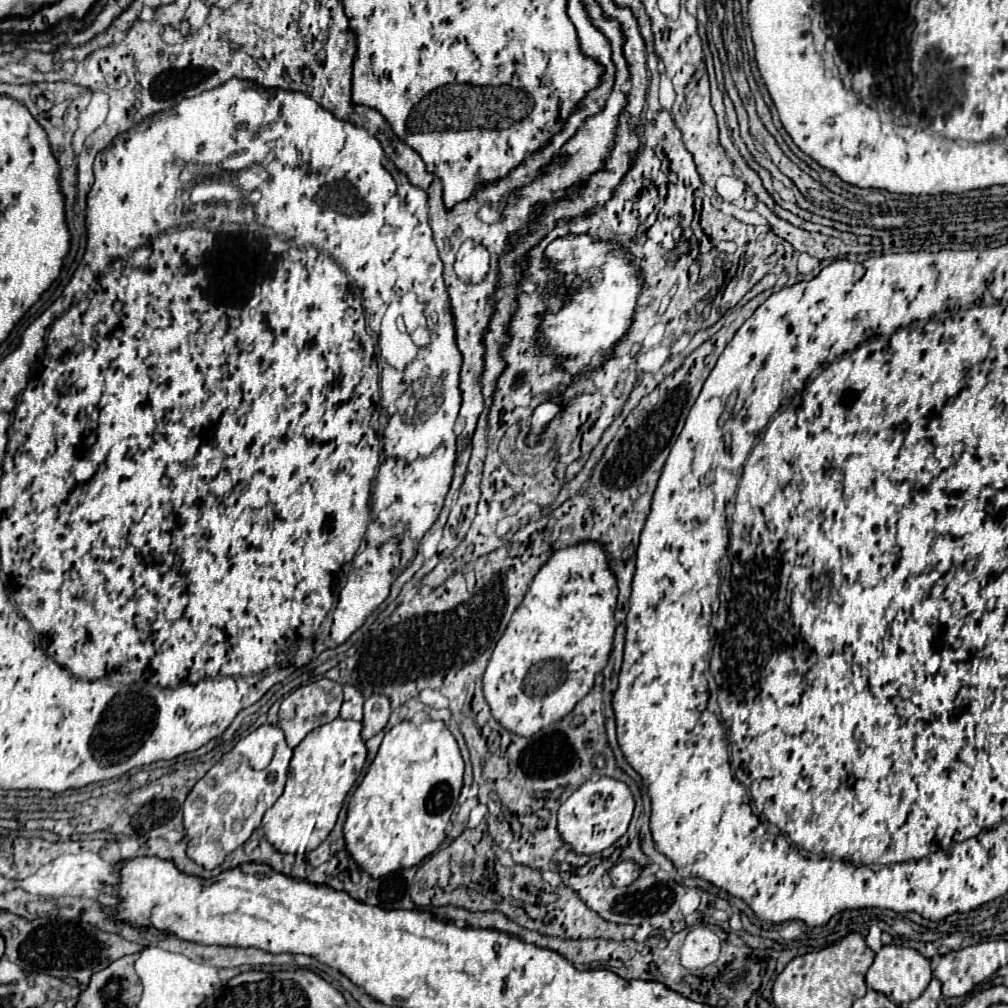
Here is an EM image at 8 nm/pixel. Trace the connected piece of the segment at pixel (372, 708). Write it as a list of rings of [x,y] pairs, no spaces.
[[[372,695],[370,699],[366,699],[364,703],[364,729],[362,729],[362,737],[370,739],[376,733],[380,733],[388,719],[390,719],[390,699],[386,695]]]

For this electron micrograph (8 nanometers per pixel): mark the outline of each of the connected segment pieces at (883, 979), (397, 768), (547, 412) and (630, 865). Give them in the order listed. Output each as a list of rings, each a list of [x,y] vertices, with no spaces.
[[[884,945],[876,953],[876,959],[866,973],[868,987],[874,989],[874,991],[882,991],[896,1005],[918,999],[918,995],[928,987],[930,979],[932,979],[930,961],[926,957],[922,957],[916,949],[898,947],[898,945]]]
[[[426,719],[422,723],[402,721],[392,727],[380,745],[376,759],[372,761],[366,777],[354,791],[348,803],[348,817],[344,823],[346,849],[352,859],[372,877],[384,877],[398,869],[418,865],[426,855],[434,853],[444,841],[444,829],[456,807],[456,797],[462,789],[464,761],[456,739],[442,721]]]
[[[542,403],[540,407],[536,407],[536,411],[534,411],[534,415],[532,415],[532,431],[530,431],[530,439],[528,439],[528,443],[530,445],[534,445],[534,443],[538,443],[538,437],[540,437],[540,431],[546,427],[546,423],[556,415],[560,411],[560,407],[558,405],[554,405],[554,403]]]
[[[622,861],[610,869],[610,877],[612,877],[614,887],[628,887],[640,877],[640,871],[642,871],[642,867],[638,863]]]

